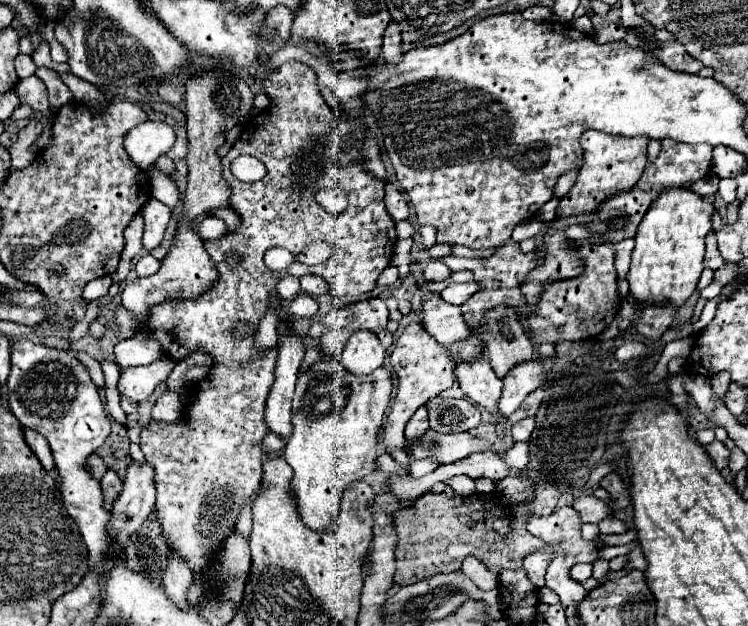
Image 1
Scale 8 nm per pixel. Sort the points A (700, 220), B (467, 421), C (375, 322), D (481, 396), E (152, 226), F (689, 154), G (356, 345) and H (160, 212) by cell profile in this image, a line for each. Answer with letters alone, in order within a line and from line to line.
A
B
C
D
E H
F
G

